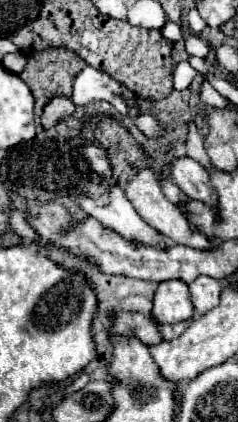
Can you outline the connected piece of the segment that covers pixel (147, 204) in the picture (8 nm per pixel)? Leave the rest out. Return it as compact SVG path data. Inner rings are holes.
M140 168L134 178L130 182L126 182L122 186L122 192L126 194L126 198L132 202L134 210L142 216L144 222L148 222L152 228L156 228L158 232L162 232L166 238L170 238L176 244L184 244L184 246L216 246L218 242L204 242L204 238L200 238L200 234L192 234L192 226L188 226L188 220L178 212L178 208L162 194L156 176L150 168Z

